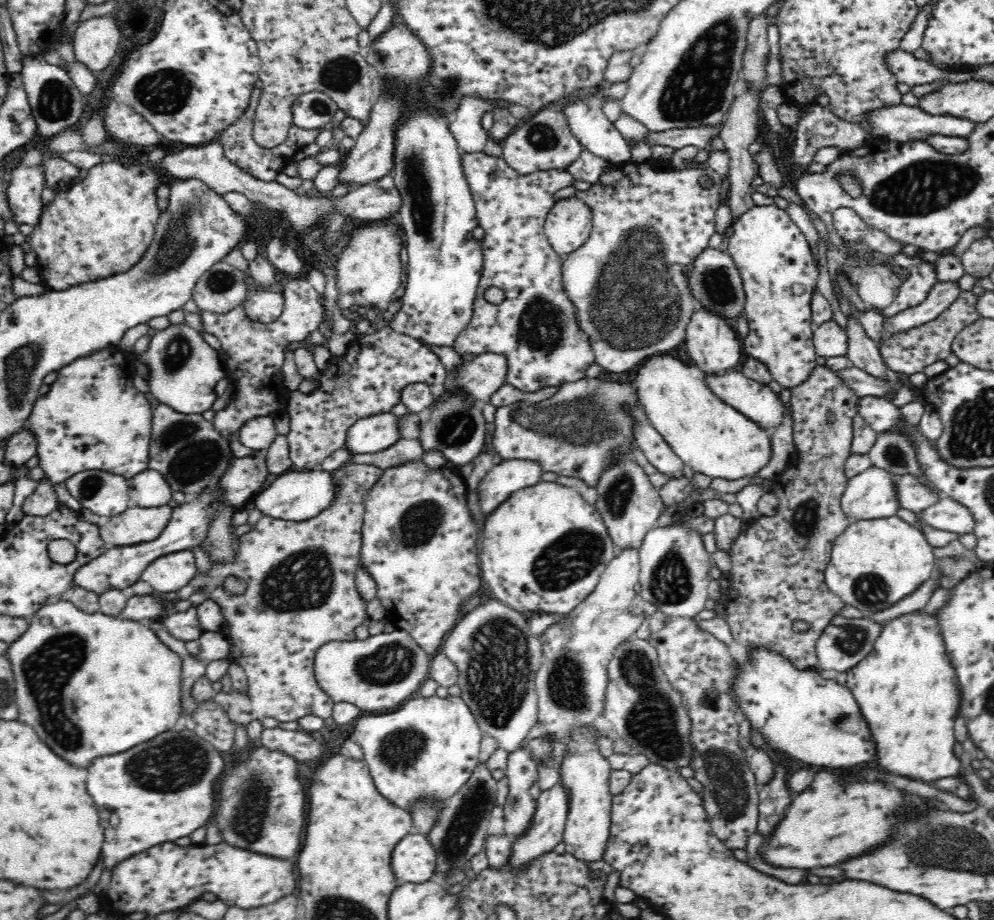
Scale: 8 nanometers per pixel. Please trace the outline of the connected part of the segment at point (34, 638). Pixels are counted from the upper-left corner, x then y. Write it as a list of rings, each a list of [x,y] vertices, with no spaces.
[[[60,598],[40,607],[29,618],[25,633],[9,645],[7,653],[16,676],[14,698],[20,712],[18,720],[30,724],[42,742],[74,766],[88,768],[94,758],[126,752],[174,728],[178,718],[184,715],[181,701],[183,658],[167,647],[152,629],[132,619],[122,621],[102,612],[90,614]]]

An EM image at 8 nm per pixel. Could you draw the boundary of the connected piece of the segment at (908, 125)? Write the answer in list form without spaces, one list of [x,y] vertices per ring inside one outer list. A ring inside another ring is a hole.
[[[892,106],[892,108],[884,108],[884,110],[876,110],[872,114],[868,114],[869,122],[871,122],[871,134],[873,137],[882,138],[888,141],[910,142],[910,141],[926,141],[934,135],[953,136],[953,137],[969,137],[972,131],[975,131],[978,122],[972,122],[969,118],[962,118],[949,115],[932,115],[918,107]]]

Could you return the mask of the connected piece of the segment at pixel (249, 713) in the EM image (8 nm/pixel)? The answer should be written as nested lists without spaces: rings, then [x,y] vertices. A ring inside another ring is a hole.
[[[348,463],[340,466],[332,472],[334,500],[318,516],[303,522],[261,517],[250,532],[240,535],[232,560],[212,560],[210,570],[198,572],[184,589],[177,592],[184,600],[198,602],[210,599],[218,603],[222,611],[222,626],[218,632],[224,634],[230,643],[227,660],[244,669],[249,687],[249,695],[233,690],[231,694],[221,691],[212,698],[227,712],[232,722],[247,725],[250,721],[264,718],[292,722],[310,715],[323,719],[331,716],[335,702],[318,687],[314,679],[314,656],[319,647],[330,641],[356,640],[354,630],[368,622],[366,602],[360,599],[356,590],[355,574],[361,562],[361,529],[365,514],[363,502],[381,476],[382,469],[373,465]],[[227,577],[237,577],[246,582],[245,592],[228,595],[223,588]]]

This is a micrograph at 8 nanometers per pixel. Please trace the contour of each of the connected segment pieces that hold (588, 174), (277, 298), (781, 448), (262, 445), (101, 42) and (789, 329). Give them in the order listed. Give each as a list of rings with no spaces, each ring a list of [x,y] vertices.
[[[588,149],[582,150],[580,156],[574,162],[571,162],[565,169],[575,181],[586,181],[592,184],[596,184],[602,180],[602,174],[608,170],[608,168],[614,168],[618,166],[616,162],[611,162],[607,158],[596,156],[592,154]]]
[[[270,290],[250,291],[242,305],[248,319],[264,324],[275,324],[284,310],[282,293]]]
[[[788,413],[783,423],[777,429],[774,429],[774,433],[771,435],[770,447],[772,447],[770,460],[766,462],[766,466],[762,466],[752,477],[772,480],[790,462],[790,457],[794,452],[792,413]]]
[[[258,416],[246,420],[238,428],[237,435],[244,446],[258,451],[267,449],[274,442],[276,433],[273,416]]]
[[[115,11],[82,21],[75,30],[74,54],[84,67],[102,71],[116,59],[121,30]]]
[[[754,205],[733,221],[731,230],[724,249],[734,259],[746,293],[745,306],[749,332],[746,338],[740,339],[744,353],[752,356],[752,358],[757,358],[768,366],[773,379],[779,382],[781,386],[791,389],[802,384],[802,380],[806,380],[806,376],[810,376],[812,368],[821,362],[836,372],[840,369],[846,369],[848,366],[852,368],[853,362],[848,360],[847,356],[830,356],[830,358],[821,361],[816,354],[813,345],[813,332],[810,328],[812,319],[810,298],[812,298],[812,292],[816,287],[819,272],[804,233],[790,219],[790,215],[776,205]]]

